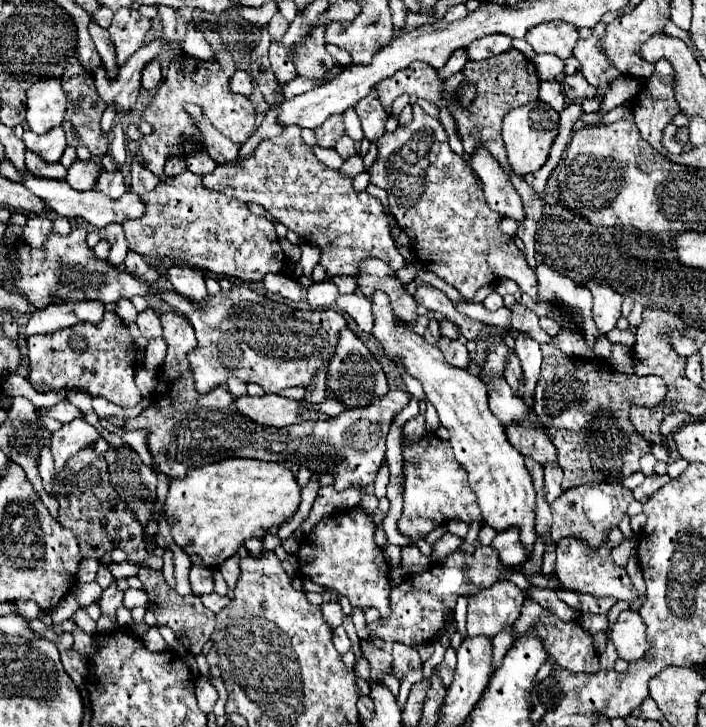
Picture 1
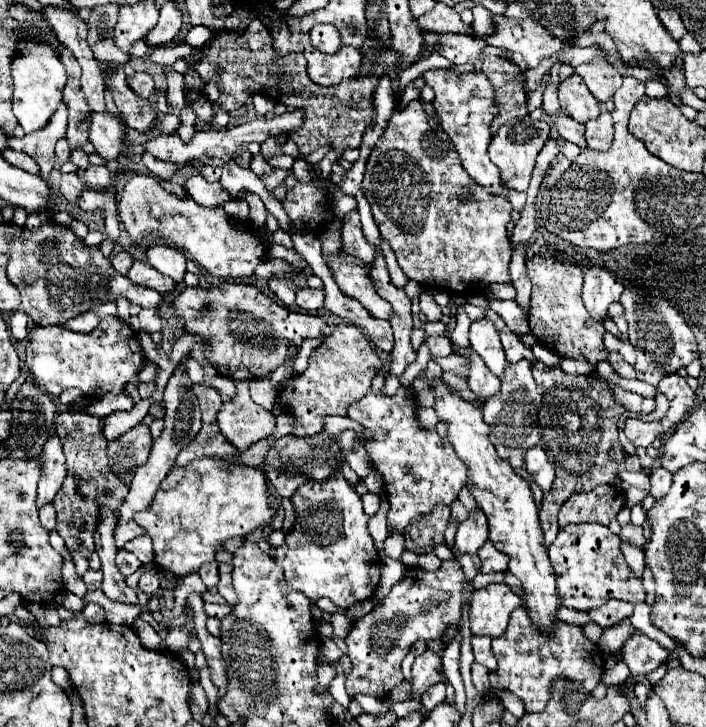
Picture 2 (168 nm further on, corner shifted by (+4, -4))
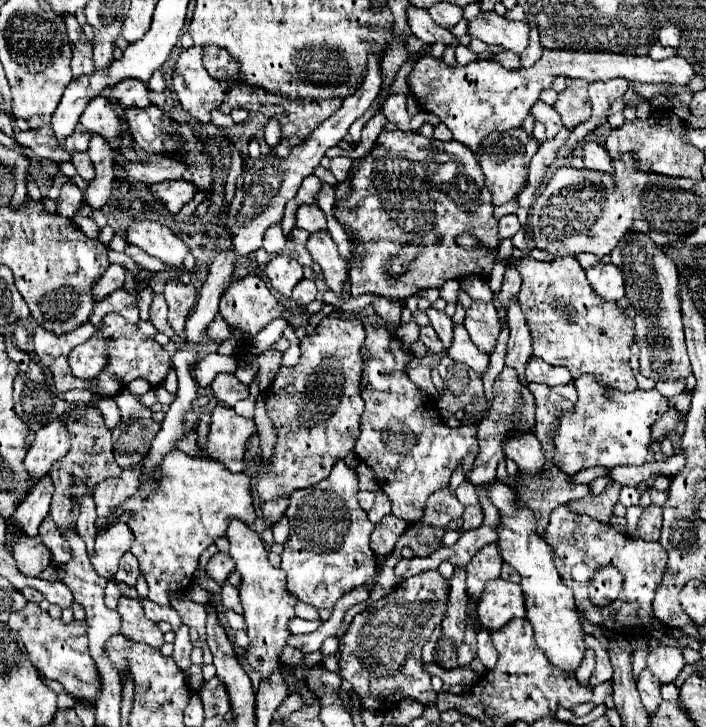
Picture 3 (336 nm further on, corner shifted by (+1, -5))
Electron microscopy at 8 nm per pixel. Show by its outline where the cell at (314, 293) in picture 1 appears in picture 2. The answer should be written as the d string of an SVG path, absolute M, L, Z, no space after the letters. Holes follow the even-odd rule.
M298 289L296 291L296 305L302 311L318 311L324 307L324 291L322 289Z

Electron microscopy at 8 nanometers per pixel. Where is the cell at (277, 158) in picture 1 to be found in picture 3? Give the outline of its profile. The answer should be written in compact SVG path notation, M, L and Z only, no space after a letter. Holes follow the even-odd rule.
M167 180L151 186L151 192L169 208L169 212L177 214L193 196L197 194L197 186L189 180Z

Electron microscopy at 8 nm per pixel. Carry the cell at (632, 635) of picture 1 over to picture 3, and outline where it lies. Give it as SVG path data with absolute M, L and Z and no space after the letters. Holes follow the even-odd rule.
M657 646L649 650L647 656L647 668L653 672L653 676L661 682L673 682L677 678L677 674L683 670L685 660L679 648L675 646Z

